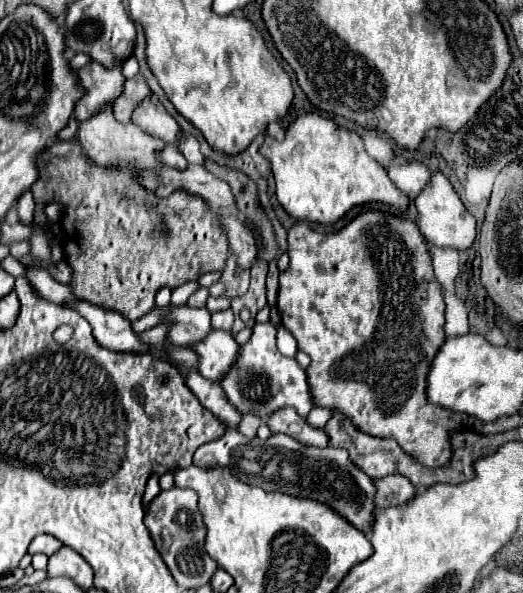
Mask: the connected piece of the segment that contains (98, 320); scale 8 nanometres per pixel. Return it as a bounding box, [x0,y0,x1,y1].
[66,298,152,352]

